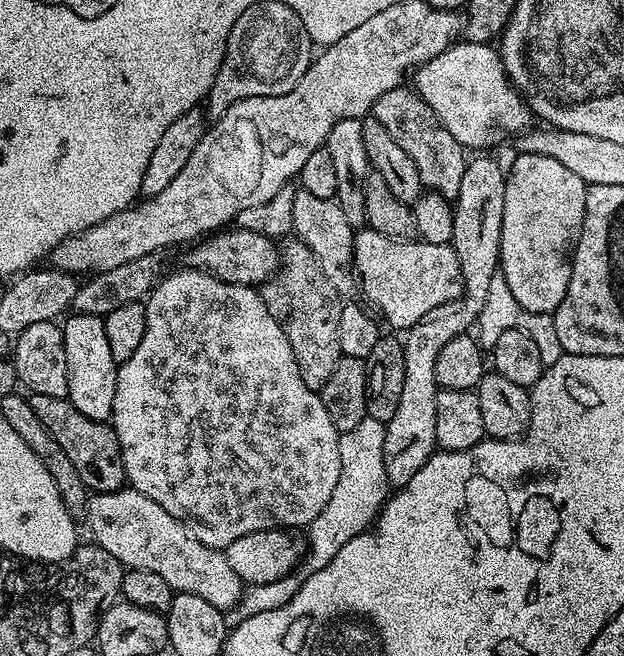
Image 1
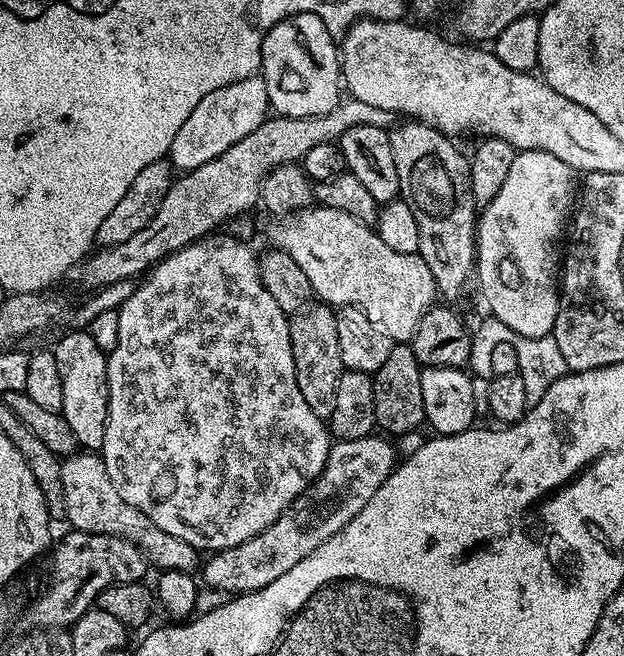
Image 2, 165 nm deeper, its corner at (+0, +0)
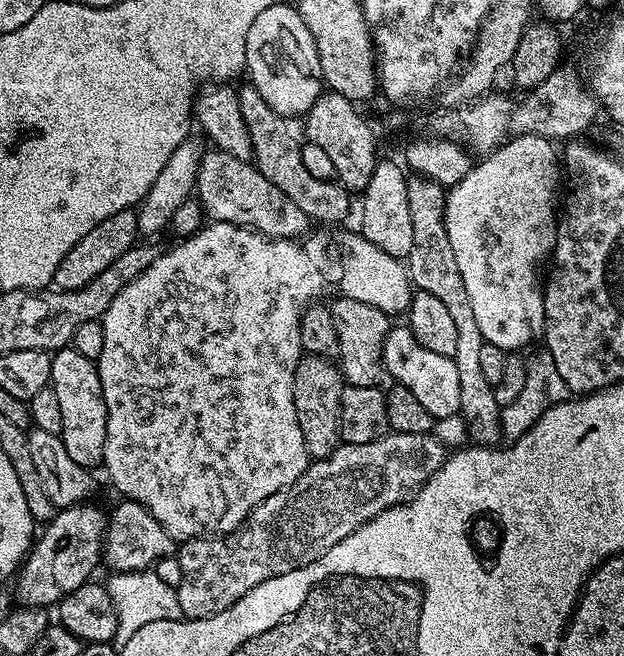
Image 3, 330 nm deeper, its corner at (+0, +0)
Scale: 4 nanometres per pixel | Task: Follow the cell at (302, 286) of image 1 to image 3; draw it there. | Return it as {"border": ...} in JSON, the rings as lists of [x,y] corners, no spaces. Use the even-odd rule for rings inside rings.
{"border":[[[301,355],[294,370],[294,410],[298,410],[298,426],[302,426],[302,438],[306,442],[309,457],[324,460],[335,448],[340,447],[342,390],[345,386],[344,373],[331,359]]]}

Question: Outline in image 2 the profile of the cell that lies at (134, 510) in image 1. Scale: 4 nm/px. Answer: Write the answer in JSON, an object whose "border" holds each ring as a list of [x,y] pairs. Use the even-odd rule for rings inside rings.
{"border":[[[80,450],[67,457],[61,463],[60,469],[62,470],[62,490],[66,494],[67,523],[72,524],[71,527],[75,531],[126,538],[130,542],[134,542],[134,546],[138,546],[138,550],[144,555],[149,565],[160,572],[180,570],[195,573],[201,567],[202,556],[194,546],[182,542],[182,538],[174,538],[174,534],[166,534],[166,530],[158,530],[158,526],[154,526],[154,522],[150,522],[150,518],[146,518],[146,514],[142,514],[138,510],[138,506],[130,506],[130,502],[126,502],[126,498],[122,498],[122,494],[118,494],[118,490],[114,490],[114,482],[110,482],[110,474],[106,474],[103,455]]]}

